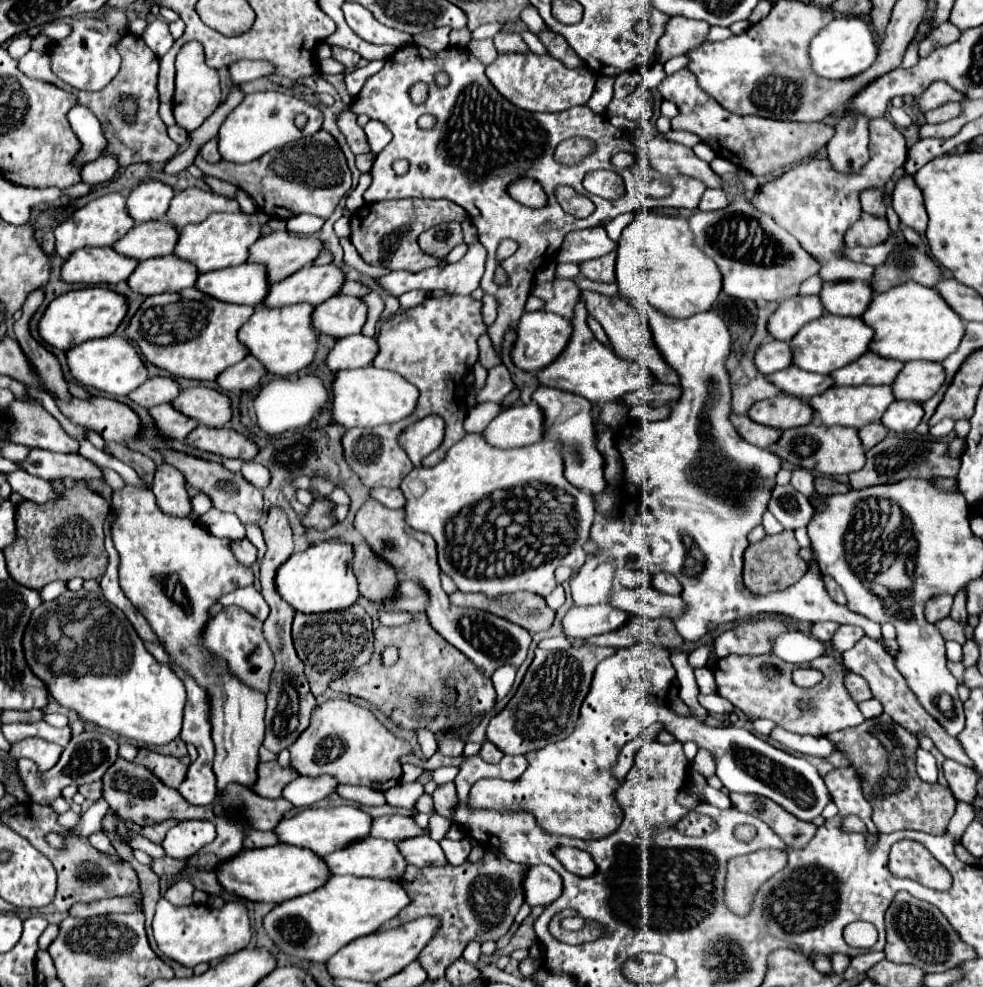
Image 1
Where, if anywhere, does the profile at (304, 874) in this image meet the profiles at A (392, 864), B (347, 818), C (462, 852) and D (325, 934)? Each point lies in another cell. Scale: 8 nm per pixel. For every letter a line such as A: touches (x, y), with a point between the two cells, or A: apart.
A: touches (326, 866)
B: touches (301, 847)
C: apart
D: touches (305, 893)

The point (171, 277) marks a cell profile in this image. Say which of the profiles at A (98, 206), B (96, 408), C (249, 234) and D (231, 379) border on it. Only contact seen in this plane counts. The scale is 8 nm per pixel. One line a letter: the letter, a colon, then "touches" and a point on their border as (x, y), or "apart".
A: apart
B: apart
C: touches (186, 261)
D: apart

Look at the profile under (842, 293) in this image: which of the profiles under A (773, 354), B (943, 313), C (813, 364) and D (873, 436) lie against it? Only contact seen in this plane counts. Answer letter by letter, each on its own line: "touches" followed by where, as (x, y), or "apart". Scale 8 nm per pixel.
A: apart
B: touches (867, 306)
C: touches (842, 315)
D: apart

